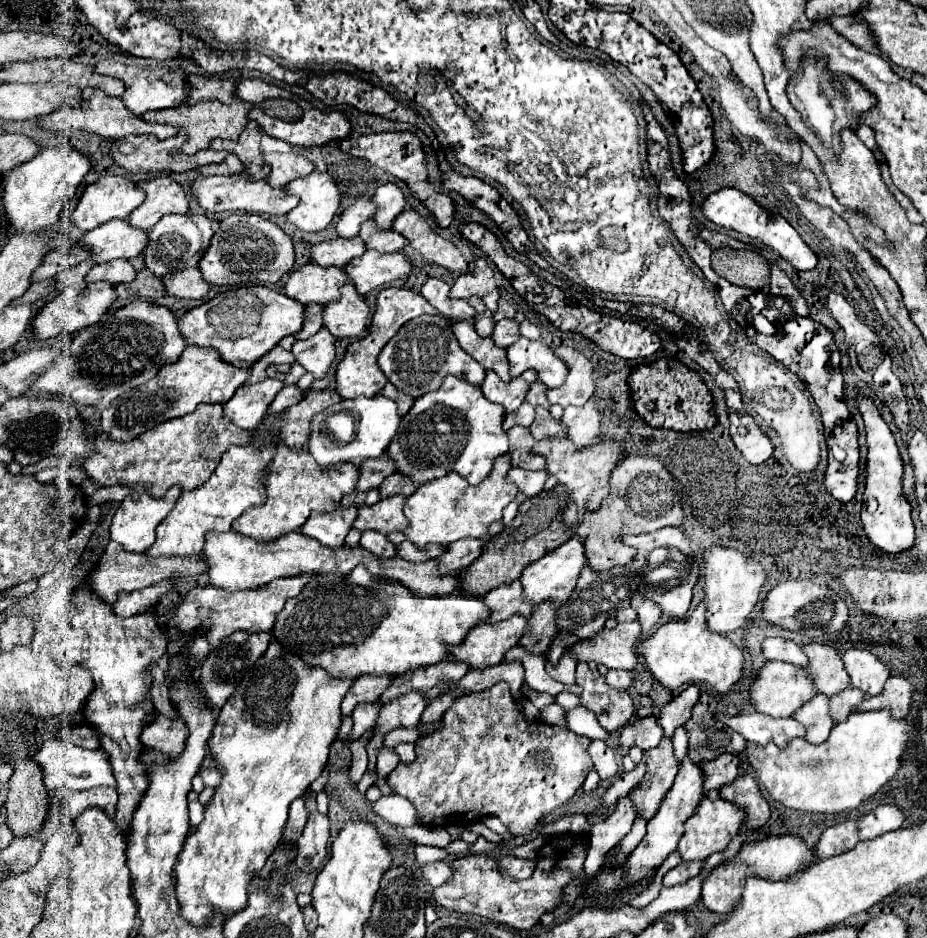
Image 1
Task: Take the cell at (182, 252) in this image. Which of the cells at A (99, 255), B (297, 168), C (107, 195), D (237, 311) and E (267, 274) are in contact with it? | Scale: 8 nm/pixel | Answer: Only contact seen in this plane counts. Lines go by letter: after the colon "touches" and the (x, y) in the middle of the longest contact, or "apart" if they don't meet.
A: touches (146, 242)
B: apart
C: apart
D: apart
E: touches (207, 245)

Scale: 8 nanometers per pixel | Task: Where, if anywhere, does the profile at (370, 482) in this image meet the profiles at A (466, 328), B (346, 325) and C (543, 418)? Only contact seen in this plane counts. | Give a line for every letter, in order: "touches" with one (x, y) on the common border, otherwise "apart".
A: apart
B: apart
C: apart

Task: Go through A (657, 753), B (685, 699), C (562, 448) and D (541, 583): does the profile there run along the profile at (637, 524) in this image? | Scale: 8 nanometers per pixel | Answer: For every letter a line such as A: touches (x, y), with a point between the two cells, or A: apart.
A: apart
B: apart
C: touches (593, 510)
D: touches (583, 546)

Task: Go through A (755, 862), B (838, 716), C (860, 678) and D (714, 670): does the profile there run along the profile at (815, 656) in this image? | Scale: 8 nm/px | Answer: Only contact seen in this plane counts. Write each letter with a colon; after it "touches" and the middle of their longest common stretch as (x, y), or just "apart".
A: apart
B: touches (840, 691)
C: touches (846, 671)
D: apart

